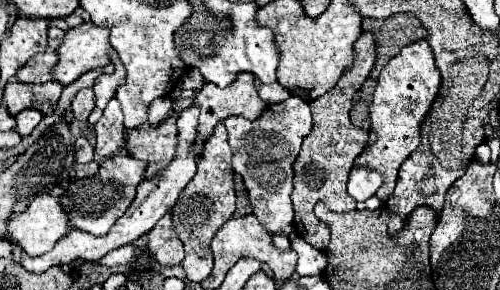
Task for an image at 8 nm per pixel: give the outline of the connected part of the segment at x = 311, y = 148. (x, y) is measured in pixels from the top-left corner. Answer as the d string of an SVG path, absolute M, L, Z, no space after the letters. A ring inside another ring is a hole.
M363 32L361 38L357 40L355 50L359 50L357 58L355 58L355 66L339 80L339 84L331 92L323 94L321 98L317 98L309 104L311 112L313 112L313 128L311 128L311 134L307 134L307 138L303 140L301 152L293 164L295 190L291 194L291 200L293 200L293 208L295 208L295 230L301 238L305 238L317 250L327 250L329 226L323 224L319 218L315 218L313 206L317 202L323 202L333 212L349 212L349 210L355 210L355 204L357 204L347 194L347 178L349 178L349 170L351 170L355 158L363 152L363 146L367 144L369 132L355 128L351 124L349 110L351 110L353 94L361 88L361 84L365 82L365 78L369 76L369 72L377 60L375 36L371 32Z

